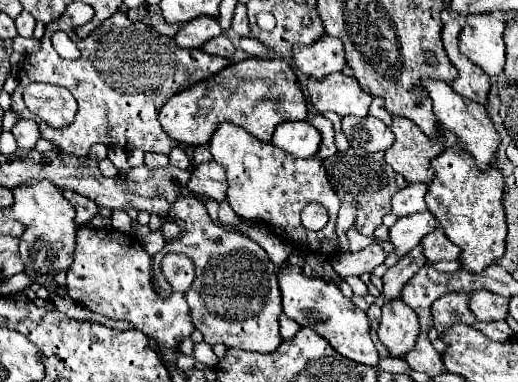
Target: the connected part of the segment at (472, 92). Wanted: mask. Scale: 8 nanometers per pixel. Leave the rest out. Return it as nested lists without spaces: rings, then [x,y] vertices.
[[[451,19],[451,21],[443,23],[443,31],[441,31],[443,47],[445,47],[445,53],[447,53],[449,61],[453,63],[453,67],[459,73],[457,79],[451,83],[451,87],[459,95],[463,95],[463,97],[467,97],[467,99],[471,99],[475,103],[485,105],[487,93],[491,89],[491,77],[459,51],[459,47],[457,47],[459,31],[461,31],[461,23],[459,21]]]

